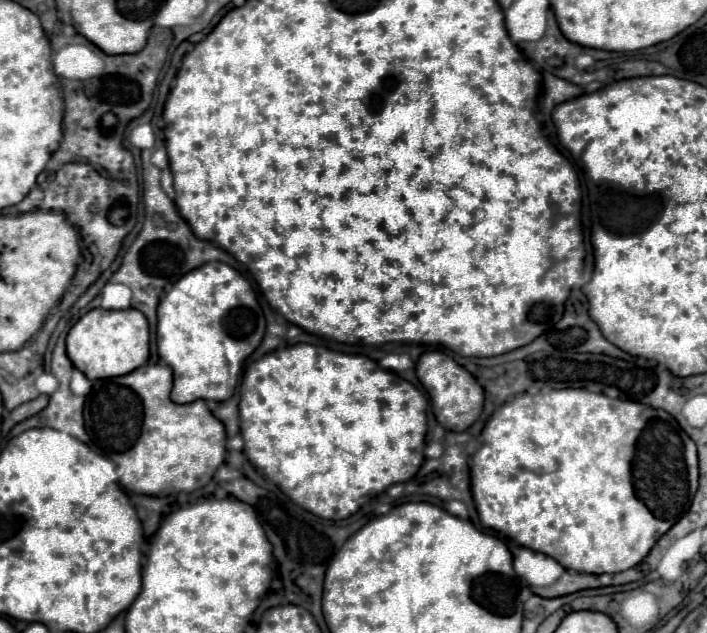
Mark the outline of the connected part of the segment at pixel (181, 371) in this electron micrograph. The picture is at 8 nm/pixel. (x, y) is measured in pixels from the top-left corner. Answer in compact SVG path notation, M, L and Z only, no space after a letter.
M223 262L203 264L203 268L195 268L195 272L189 272L173 284L169 294L161 298L157 316L159 356L171 366L175 380L171 400L187 404L199 398L215 402L231 398L243 374L245 360L265 334L265 318L251 284Z

